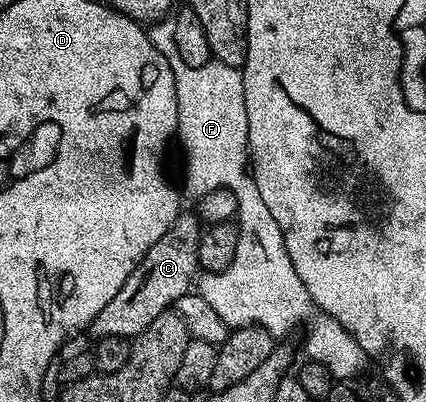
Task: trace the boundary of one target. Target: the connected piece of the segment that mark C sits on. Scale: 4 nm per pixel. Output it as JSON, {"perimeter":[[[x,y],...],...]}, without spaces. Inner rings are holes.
{"perimeter":[[[180,212],[169,231],[165,231],[165,235],[161,235],[161,239],[157,239],[149,251],[145,251],[133,275],[125,279],[125,287],[121,287],[121,291],[117,291],[117,295],[113,295],[109,303],[97,311],[89,326],[92,338],[134,339],[141,331],[145,331],[145,327],[149,327],[149,323],[153,323],[153,319],[157,319],[157,315],[168,312],[186,293],[192,292],[197,281],[195,273],[200,272],[199,244],[203,230],[204,226],[194,212]]]}

